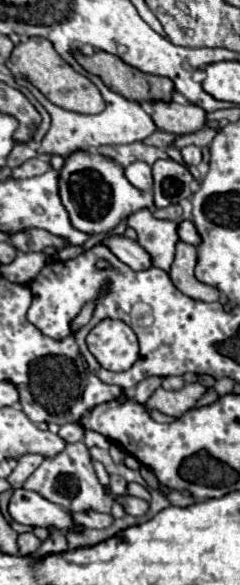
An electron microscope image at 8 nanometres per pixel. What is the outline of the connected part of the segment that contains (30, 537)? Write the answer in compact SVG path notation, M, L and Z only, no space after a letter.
M25 532L25 534L19 534L17 536L17 546L19 546L19 554L21 556L27 556L27 554L35 554L37 552L37 546L39 546L39 540L33 532Z

